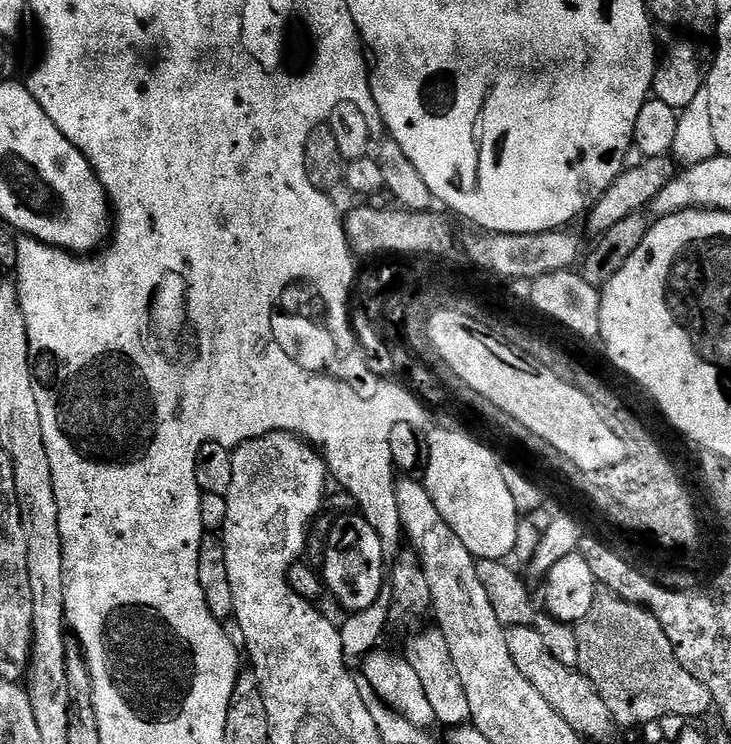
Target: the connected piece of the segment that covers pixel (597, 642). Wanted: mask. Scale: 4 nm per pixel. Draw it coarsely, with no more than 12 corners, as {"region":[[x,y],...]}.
{"region":[[597,591],[578,670],[619,727],[713,711],[662,622]]}

